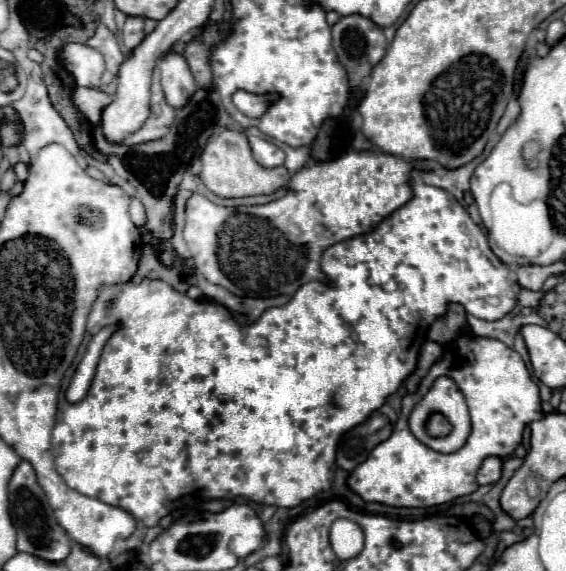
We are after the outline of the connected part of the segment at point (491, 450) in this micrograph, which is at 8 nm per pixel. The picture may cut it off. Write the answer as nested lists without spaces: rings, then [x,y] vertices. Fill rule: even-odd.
[[[460,334],[458,338],[454,338],[452,342],[444,344],[444,354],[442,358],[430,368],[430,372],[422,378],[420,388],[414,394],[406,394],[404,396],[404,410],[398,416],[398,422],[394,426],[394,432],[388,440],[384,440],[382,444],[378,444],[378,448],[374,448],[374,452],[370,452],[368,460],[362,462],[348,478],[348,486],[362,496],[366,502],[380,502],[386,506],[408,506],[408,508],[426,508],[426,506],[440,506],[446,504],[454,498],[472,494],[478,488],[476,482],[476,472],[482,464],[482,460],[486,456],[498,456],[498,458],[506,458],[514,452],[514,448],[520,444],[522,440],[522,432],[524,426],[528,422],[532,422],[534,418],[542,418],[544,414],[540,412],[540,394],[538,394],[538,384],[530,378],[530,372],[524,364],[524,360],[520,358],[520,354],[512,348],[508,348],[504,342],[494,340],[494,338],[482,338],[482,336],[474,336],[474,334]],[[438,376],[450,376],[462,390],[462,394],[466,396],[468,408],[470,408],[470,418],[472,418],[472,432],[466,440],[466,444],[454,452],[454,454],[440,454],[434,452],[432,448],[426,448],[424,444],[418,444],[418,440],[414,440],[414,436],[410,436],[410,428],[406,428],[406,416],[410,414],[410,408],[414,408],[414,404],[420,400],[418,392],[426,392],[426,388],[430,388],[430,384],[438,378]]]

